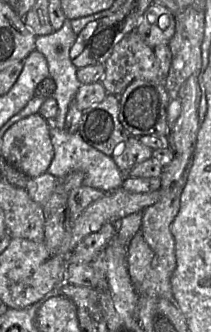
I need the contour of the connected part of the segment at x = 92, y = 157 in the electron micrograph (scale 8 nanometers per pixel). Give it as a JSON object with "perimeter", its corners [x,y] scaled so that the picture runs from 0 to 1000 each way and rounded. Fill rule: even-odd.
{"perimeter":[[[237,380],[232,398],[256,449],[256,473],[223,512],[232,524],[284,539],[336,518],[389,515],[403,524],[393,557],[469,569],[488,578],[531,578],[573,566],[597,524],[564,512],[531,473],[469,458],[412,434],[370,395],[318,401],[303,395],[303,383],[275,389],[261,380]]]}

